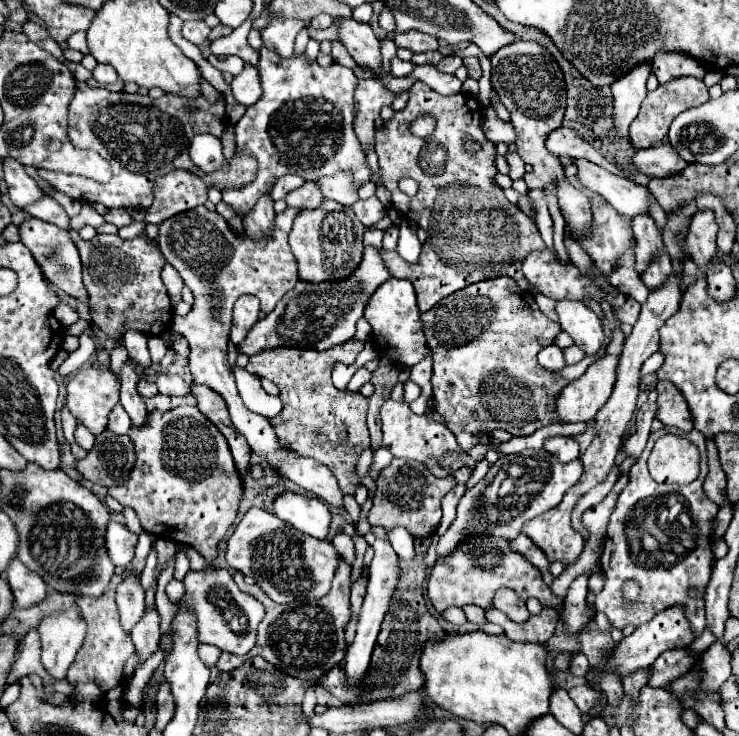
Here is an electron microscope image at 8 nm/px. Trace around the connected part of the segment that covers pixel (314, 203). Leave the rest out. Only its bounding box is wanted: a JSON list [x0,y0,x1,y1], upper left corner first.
[285,182,325,208]

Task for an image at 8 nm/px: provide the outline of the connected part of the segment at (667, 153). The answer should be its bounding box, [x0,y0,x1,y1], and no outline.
[633,144,687,178]

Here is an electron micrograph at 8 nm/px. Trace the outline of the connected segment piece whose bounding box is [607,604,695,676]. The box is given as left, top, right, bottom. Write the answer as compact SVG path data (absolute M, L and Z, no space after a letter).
M675 604L671 608L665 608L663 612L659 612L657 616L653 616L651 622L639 626L631 636L623 638L613 656L609 658L609 664L607 664L607 670L615 670L619 672L621 676L627 676L639 668L645 668L645 666L651 666L657 656L665 650L673 650L673 648L683 648L683 644L691 644L695 640L695 634L691 632L691 626L685 618L685 606L683 604Z

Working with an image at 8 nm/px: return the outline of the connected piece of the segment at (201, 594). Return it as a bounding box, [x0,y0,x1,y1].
[175,564,265,656]

